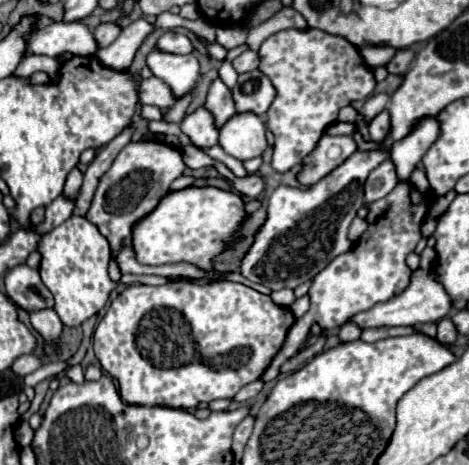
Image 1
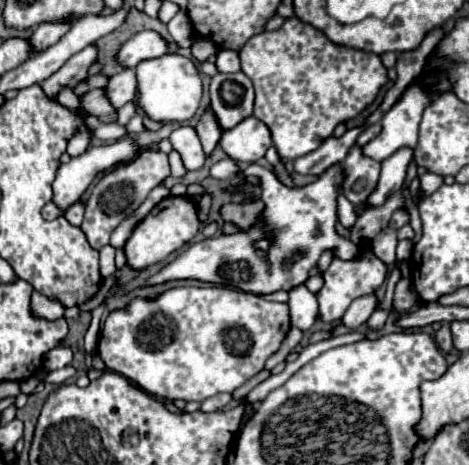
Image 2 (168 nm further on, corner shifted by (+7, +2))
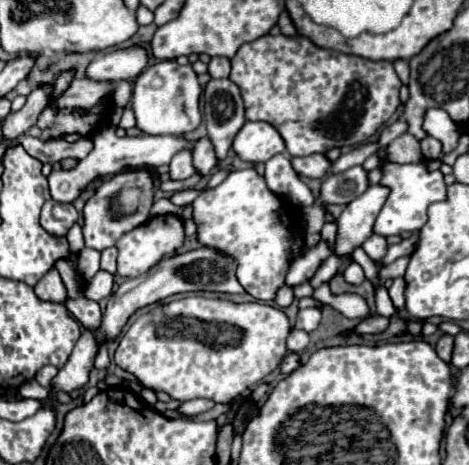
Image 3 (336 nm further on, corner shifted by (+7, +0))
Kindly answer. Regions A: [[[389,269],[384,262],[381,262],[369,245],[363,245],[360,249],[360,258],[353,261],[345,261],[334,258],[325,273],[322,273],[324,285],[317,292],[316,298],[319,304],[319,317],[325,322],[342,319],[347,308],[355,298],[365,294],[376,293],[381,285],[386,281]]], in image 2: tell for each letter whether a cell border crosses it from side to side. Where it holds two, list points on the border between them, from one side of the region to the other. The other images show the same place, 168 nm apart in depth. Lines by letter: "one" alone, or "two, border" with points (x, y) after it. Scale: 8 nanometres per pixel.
A: one

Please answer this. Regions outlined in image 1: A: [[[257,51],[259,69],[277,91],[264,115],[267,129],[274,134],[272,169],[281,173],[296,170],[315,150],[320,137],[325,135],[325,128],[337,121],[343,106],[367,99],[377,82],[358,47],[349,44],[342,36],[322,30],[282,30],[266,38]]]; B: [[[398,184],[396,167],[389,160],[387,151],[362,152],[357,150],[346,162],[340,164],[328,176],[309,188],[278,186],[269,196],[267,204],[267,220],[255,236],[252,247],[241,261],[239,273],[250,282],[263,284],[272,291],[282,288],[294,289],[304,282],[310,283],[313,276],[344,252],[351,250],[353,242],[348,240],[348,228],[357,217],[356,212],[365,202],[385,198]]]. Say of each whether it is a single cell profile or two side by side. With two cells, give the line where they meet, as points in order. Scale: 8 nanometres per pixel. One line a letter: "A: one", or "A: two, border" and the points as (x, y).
A: one
B: two, border (388, 160), (382, 161), (367, 176), (363, 185), (365, 201)

